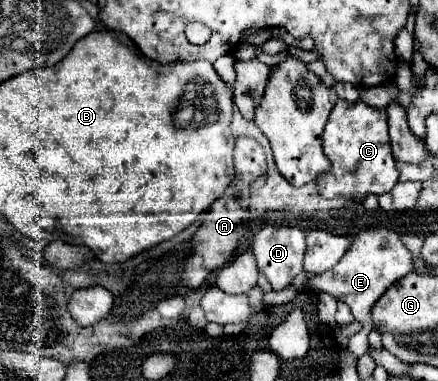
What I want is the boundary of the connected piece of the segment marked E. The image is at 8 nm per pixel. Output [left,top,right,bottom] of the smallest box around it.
[308,229,414,358]

